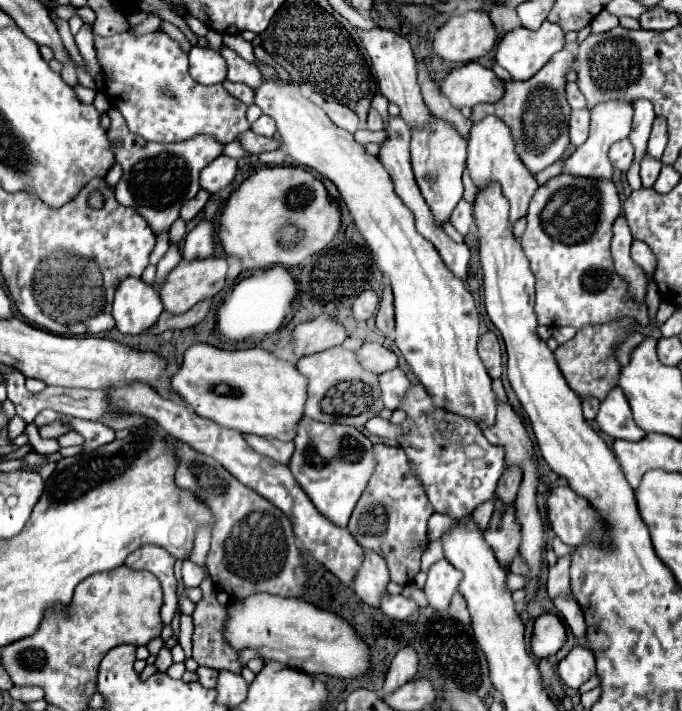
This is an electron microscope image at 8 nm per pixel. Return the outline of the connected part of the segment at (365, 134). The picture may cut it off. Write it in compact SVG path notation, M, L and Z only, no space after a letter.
M358 130L354 134L354 138L360 142L360 144L377 143L381 145L386 140L386 134L384 132L368 132L368 130Z

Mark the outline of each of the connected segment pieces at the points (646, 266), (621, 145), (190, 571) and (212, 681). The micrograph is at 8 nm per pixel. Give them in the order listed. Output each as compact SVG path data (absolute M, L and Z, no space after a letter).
M634 240L632 242L632 260L642 266L642 270L646 272L648 278L652 278L652 270L656 268L656 258L654 254L648 250L648 244L640 242L640 240Z
M620 140L611 146L608 156L615 169L626 174L634 158L634 148L630 140Z
M190 560L184 562L184 566L182 566L182 582L184 582L186 589L198 587L204 578L204 570L200 568L200 566L196 566L196 564L190 562Z
M198 668L196 670L198 674L198 682L204 686L204 688L216 688L216 680L218 680L218 672L214 668Z

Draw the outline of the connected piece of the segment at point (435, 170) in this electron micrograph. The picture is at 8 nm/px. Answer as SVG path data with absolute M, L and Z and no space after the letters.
M432 118L428 126L422 130L412 132L410 142L410 156L412 156L412 170L418 182L418 188L434 212L436 224L442 226L450 220L452 208L462 198L464 186L462 186L462 172L466 166L466 142L448 126L448 122L440 122L438 118Z

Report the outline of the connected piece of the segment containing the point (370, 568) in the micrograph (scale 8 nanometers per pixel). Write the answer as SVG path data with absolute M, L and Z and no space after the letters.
M364 550L364 566L360 568L360 574L356 574L352 582L352 590L360 596L362 602L370 606L380 606L380 596L386 592L386 586L390 582L390 574L386 568L384 558L372 550Z

